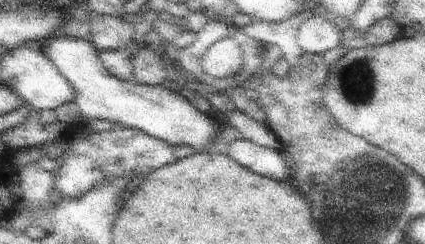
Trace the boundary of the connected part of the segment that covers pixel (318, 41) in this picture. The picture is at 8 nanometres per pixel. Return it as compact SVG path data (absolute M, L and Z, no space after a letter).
M313 16L299 26L297 42L304 52L323 55L341 45L341 34L341 28L335 24Z

